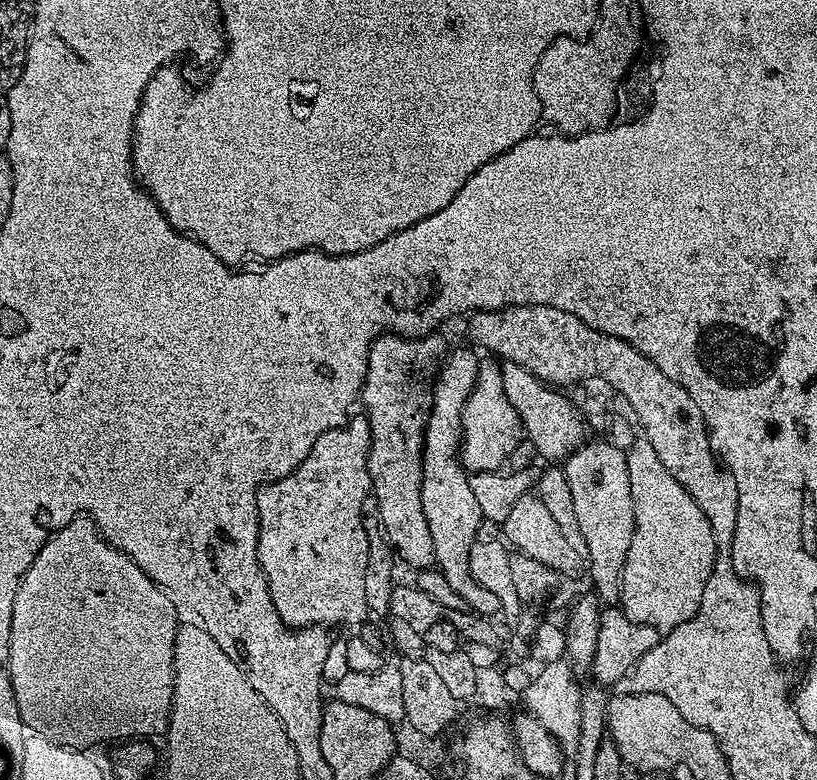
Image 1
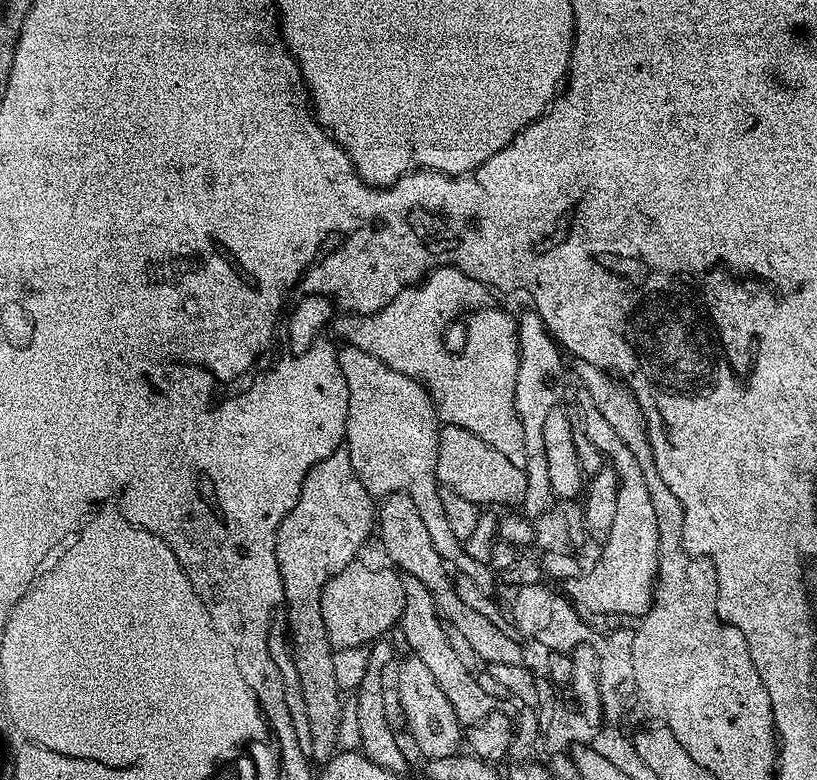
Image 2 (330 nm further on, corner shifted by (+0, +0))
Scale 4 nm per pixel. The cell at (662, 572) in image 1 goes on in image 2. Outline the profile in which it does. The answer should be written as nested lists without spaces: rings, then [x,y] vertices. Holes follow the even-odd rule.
[[[626,450],[626,486],[620,486],[618,490],[613,525],[616,532],[610,532],[603,565],[596,574],[572,583],[572,592],[577,592],[580,600],[601,611],[636,612],[645,607],[652,574],[658,568],[658,521],[654,518],[654,506],[650,502],[646,482],[630,450]],[[626,594],[632,594],[632,598],[636,596],[640,600],[628,600]]]

